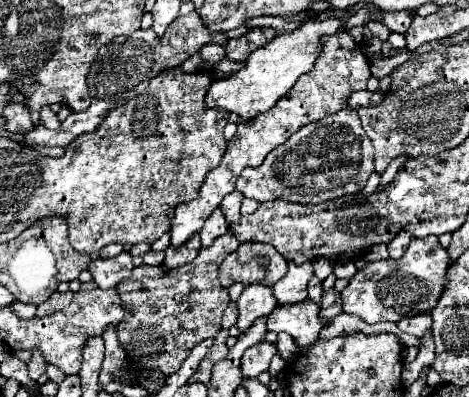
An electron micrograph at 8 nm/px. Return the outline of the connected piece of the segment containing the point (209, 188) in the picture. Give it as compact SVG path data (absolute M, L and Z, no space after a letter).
M350 32L322 36L322 50L318 54L314 68L304 76L300 76L298 82L292 86L292 90L284 98L280 98L274 108L254 116L248 122L238 124L238 132L228 142L220 166L206 176L206 182L202 184L198 198L190 202L182 202L174 210L172 228L170 228L170 248L180 248L186 240L190 240L196 232L202 230L204 220L212 214L212 210L220 206L220 200L226 194L234 192L234 182L238 180L238 176L246 166L260 166L266 154L276 146L284 144L298 128L310 122L318 122L320 118L334 114L340 108L346 108L352 92L366 90L368 78L370 78L370 60L362 52L362 46L350 36Z

